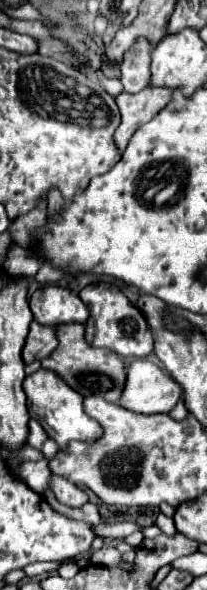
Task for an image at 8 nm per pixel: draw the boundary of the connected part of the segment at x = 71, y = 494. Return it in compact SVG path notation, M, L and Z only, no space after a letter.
M53 475L53 479L51 479L51 489L53 489L53 495L57 497L57 501L63 503L63 505L69 505L69 507L81 507L81 505L87 503L85 491L79 489L75 483L63 479L63 477Z

